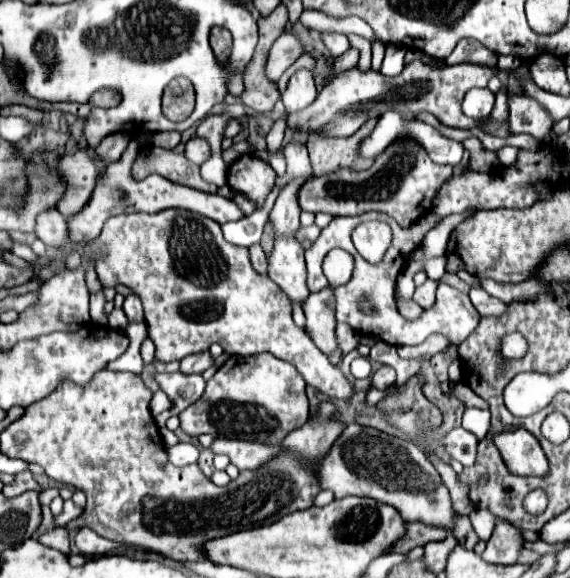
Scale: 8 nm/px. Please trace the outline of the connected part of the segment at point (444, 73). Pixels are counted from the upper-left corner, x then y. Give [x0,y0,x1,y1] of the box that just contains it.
[287,60,497,136]

